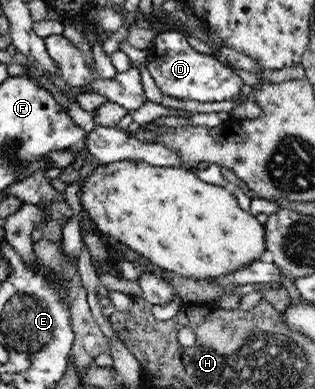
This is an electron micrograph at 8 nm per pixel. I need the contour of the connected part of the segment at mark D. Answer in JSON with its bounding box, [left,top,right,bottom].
[146,31,243,103]

